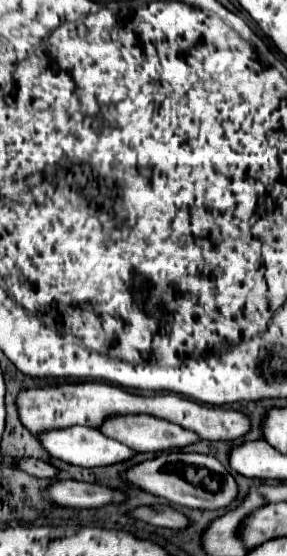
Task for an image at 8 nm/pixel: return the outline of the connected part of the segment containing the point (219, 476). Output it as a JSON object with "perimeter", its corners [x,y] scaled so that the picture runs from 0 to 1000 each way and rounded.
{"perimeter":[[[592,815],[557,818],[530,829],[502,829],[467,844],[432,851],[432,862],[453,872],[481,872],[488,879],[620,905],[662,915],[780,915],[829,894],[822,862],[794,851],[794,844],[739,818],[697,815]]]}

